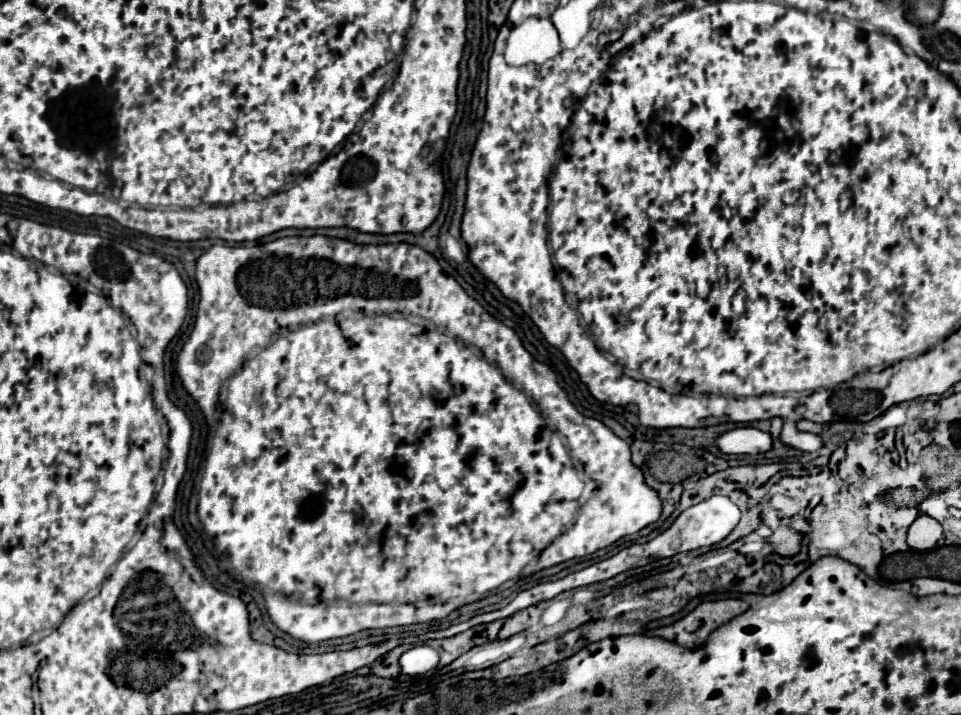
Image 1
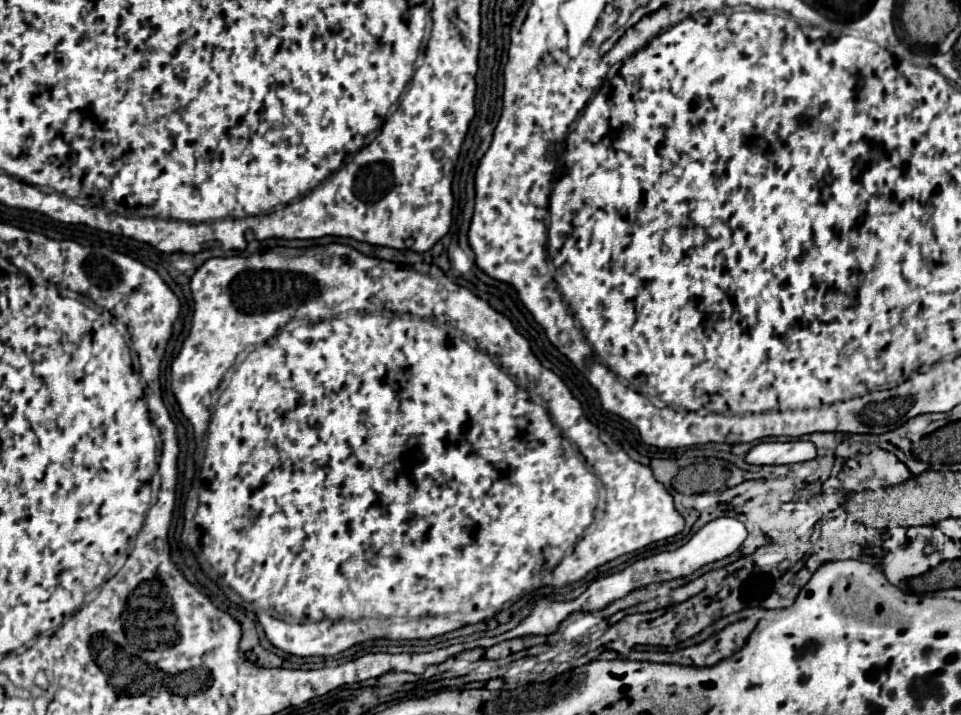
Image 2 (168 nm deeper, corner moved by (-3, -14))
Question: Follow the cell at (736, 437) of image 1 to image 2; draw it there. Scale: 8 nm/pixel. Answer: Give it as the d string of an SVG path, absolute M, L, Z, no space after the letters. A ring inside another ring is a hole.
M793 440L793 442L761 442L753 446L745 460L747 464L793 464L793 462L805 462L813 460L817 456L817 448L811 442L805 440Z

